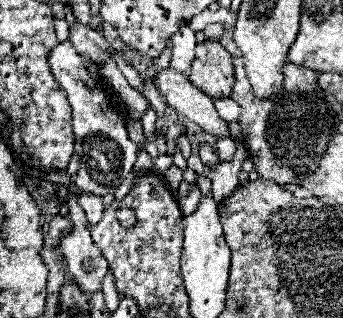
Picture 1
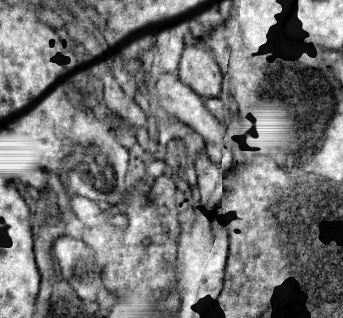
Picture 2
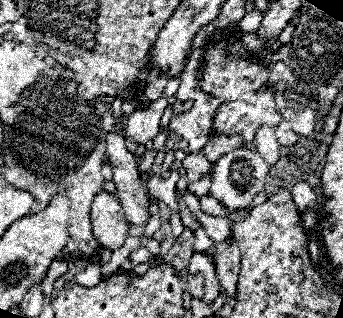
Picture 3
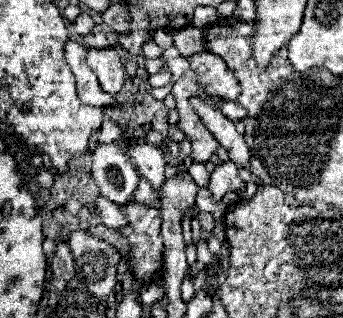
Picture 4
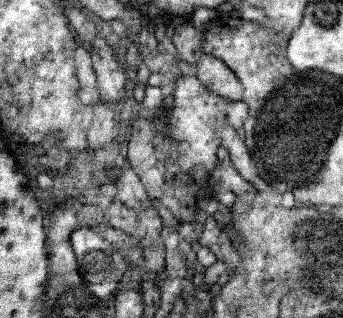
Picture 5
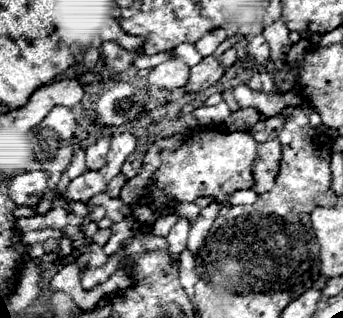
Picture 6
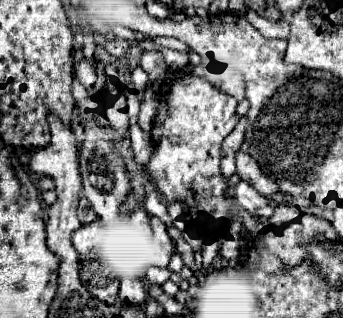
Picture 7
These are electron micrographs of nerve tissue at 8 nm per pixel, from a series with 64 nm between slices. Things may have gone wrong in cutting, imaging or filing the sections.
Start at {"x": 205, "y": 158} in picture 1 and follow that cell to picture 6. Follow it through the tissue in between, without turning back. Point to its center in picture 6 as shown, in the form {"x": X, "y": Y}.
{"x": 177, "y": 239}

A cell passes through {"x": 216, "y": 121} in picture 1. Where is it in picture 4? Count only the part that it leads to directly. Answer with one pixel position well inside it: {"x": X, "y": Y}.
{"x": 218, "y": 125}

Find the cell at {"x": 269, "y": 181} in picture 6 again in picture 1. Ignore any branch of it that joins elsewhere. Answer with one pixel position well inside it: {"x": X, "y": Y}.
{"x": 213, "y": 72}

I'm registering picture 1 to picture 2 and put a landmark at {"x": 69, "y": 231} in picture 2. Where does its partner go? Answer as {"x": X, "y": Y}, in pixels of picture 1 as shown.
{"x": 78, "y": 228}

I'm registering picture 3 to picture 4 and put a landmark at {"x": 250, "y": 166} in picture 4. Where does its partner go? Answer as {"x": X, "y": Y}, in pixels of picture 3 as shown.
{"x": 112, "y": 121}

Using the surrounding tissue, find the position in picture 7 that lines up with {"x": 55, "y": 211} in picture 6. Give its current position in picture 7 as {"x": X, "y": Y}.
{"x": 163, "y": 286}

